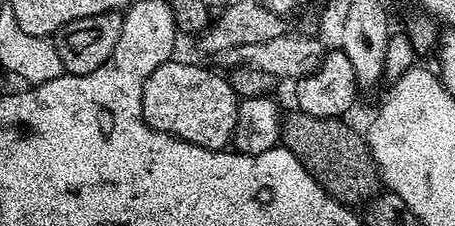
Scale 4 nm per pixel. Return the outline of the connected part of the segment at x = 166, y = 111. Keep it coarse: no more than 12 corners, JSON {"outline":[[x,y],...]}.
{"outline":[[167,60],[146,77],[153,130],[209,150],[231,145],[229,81]]}

